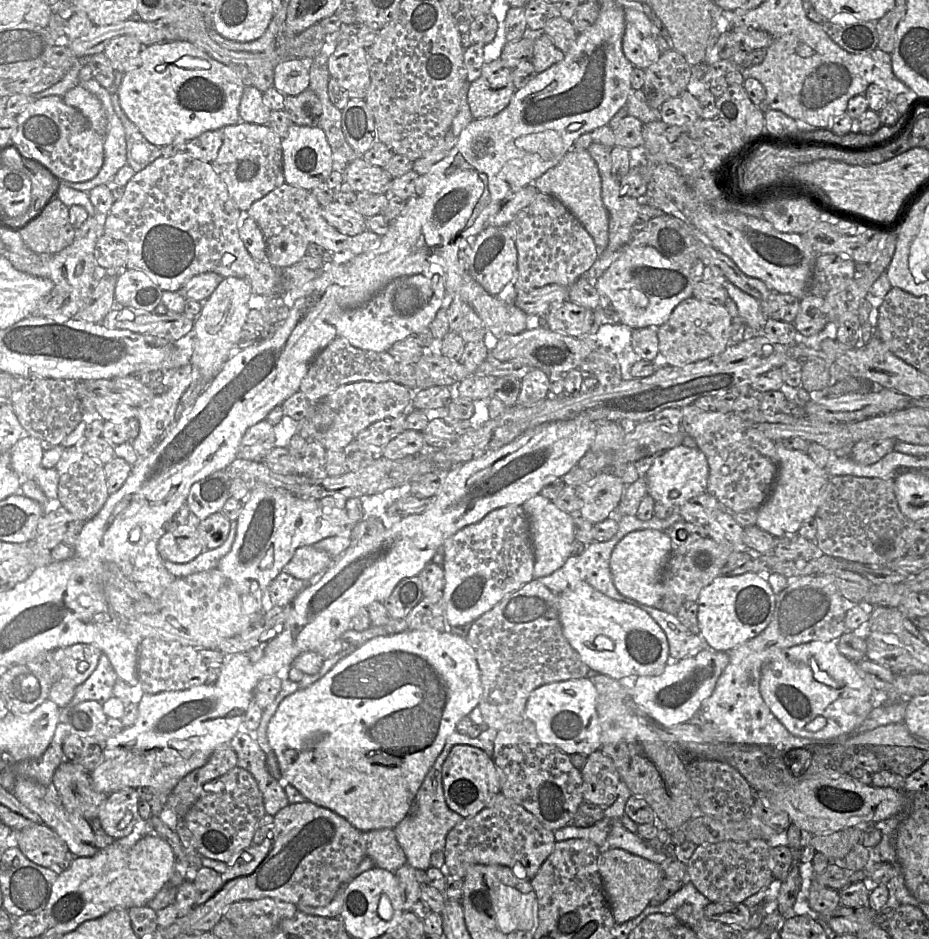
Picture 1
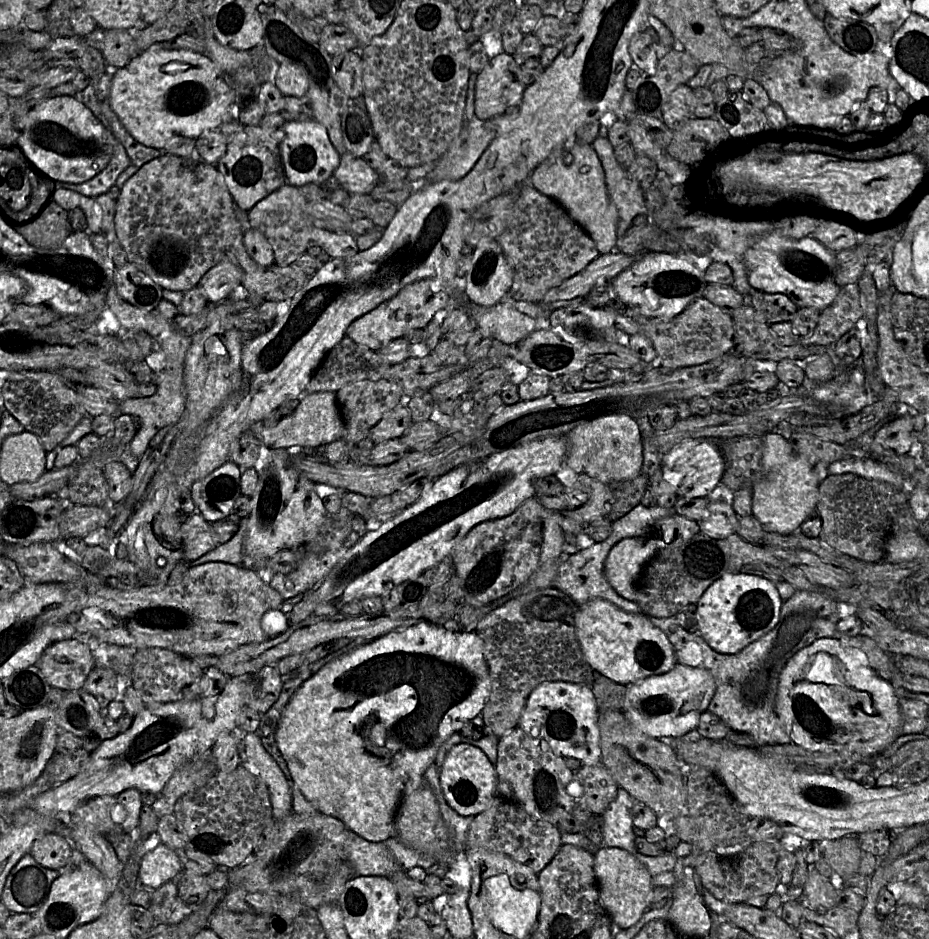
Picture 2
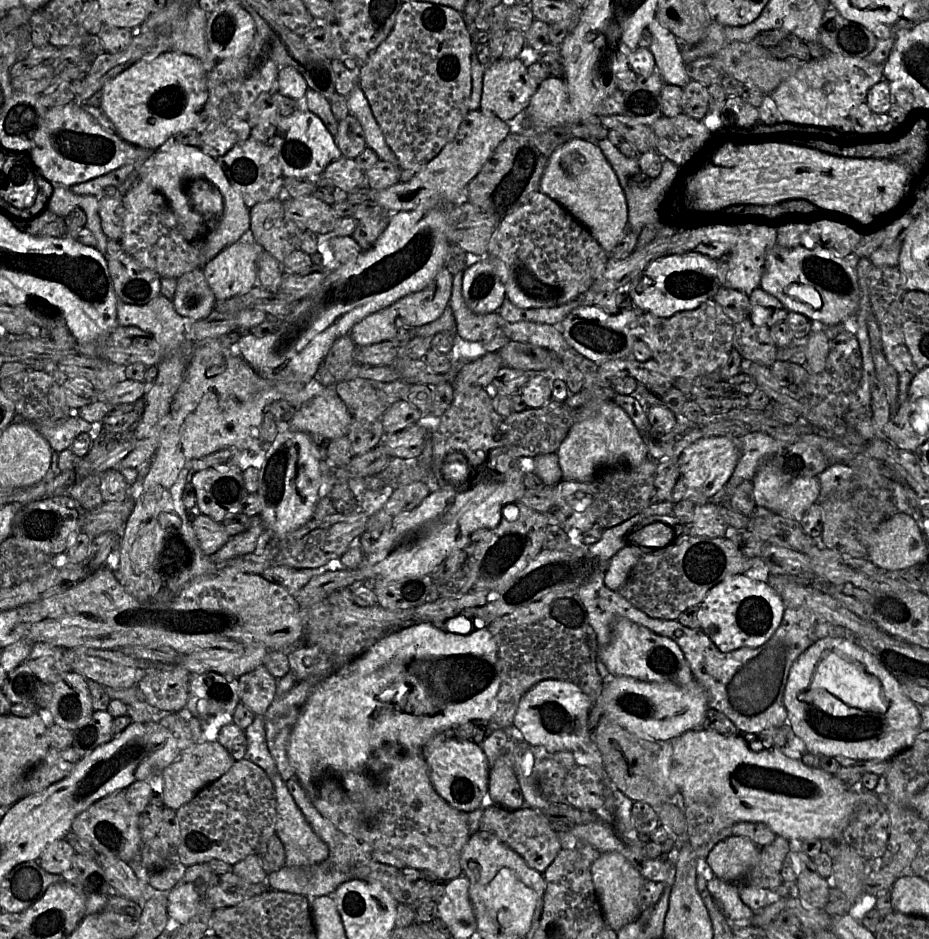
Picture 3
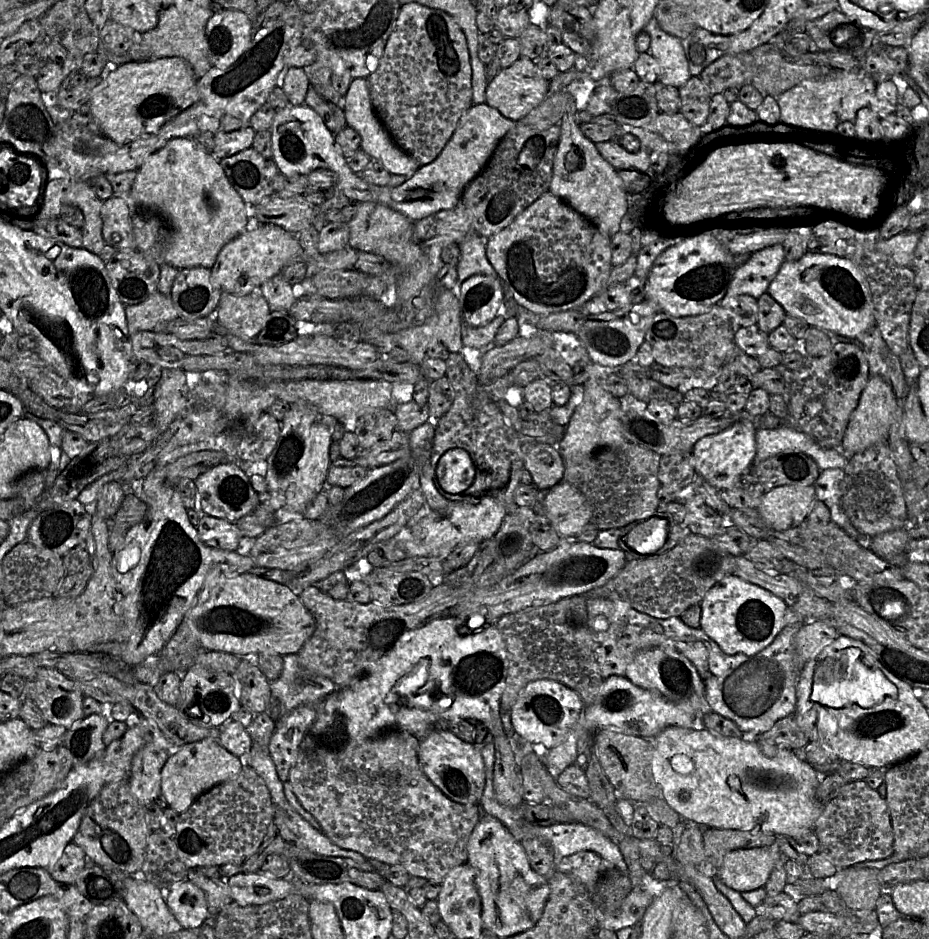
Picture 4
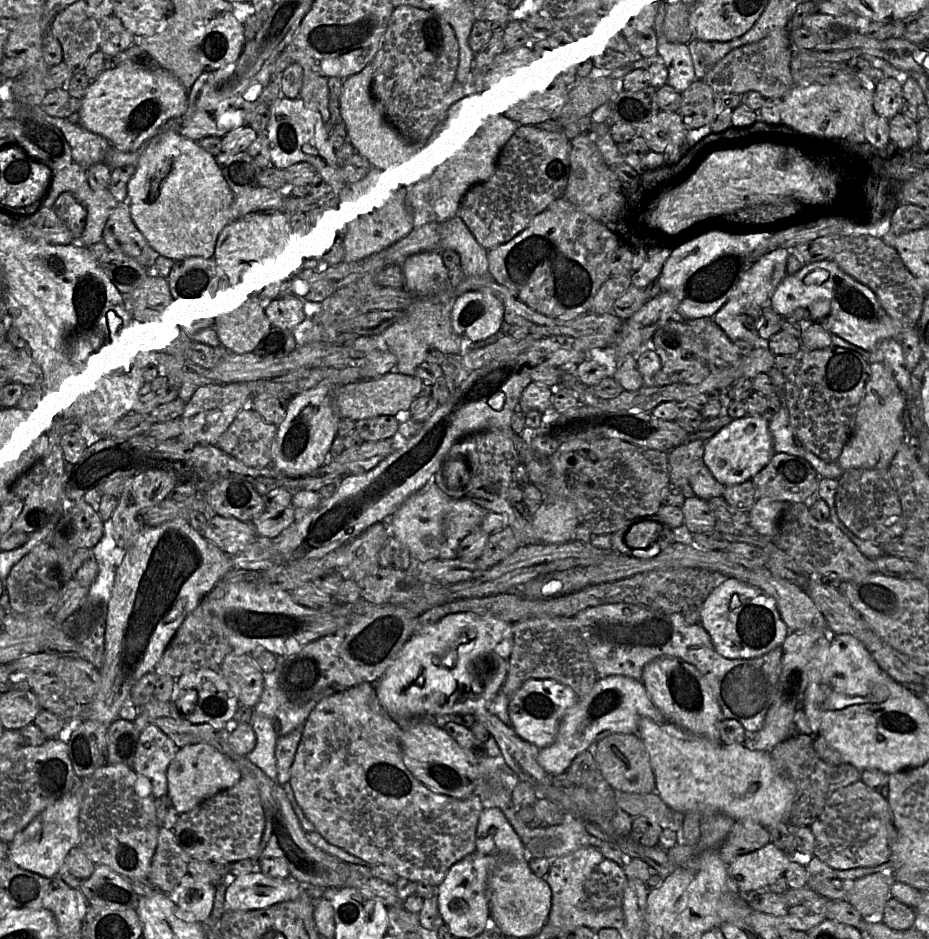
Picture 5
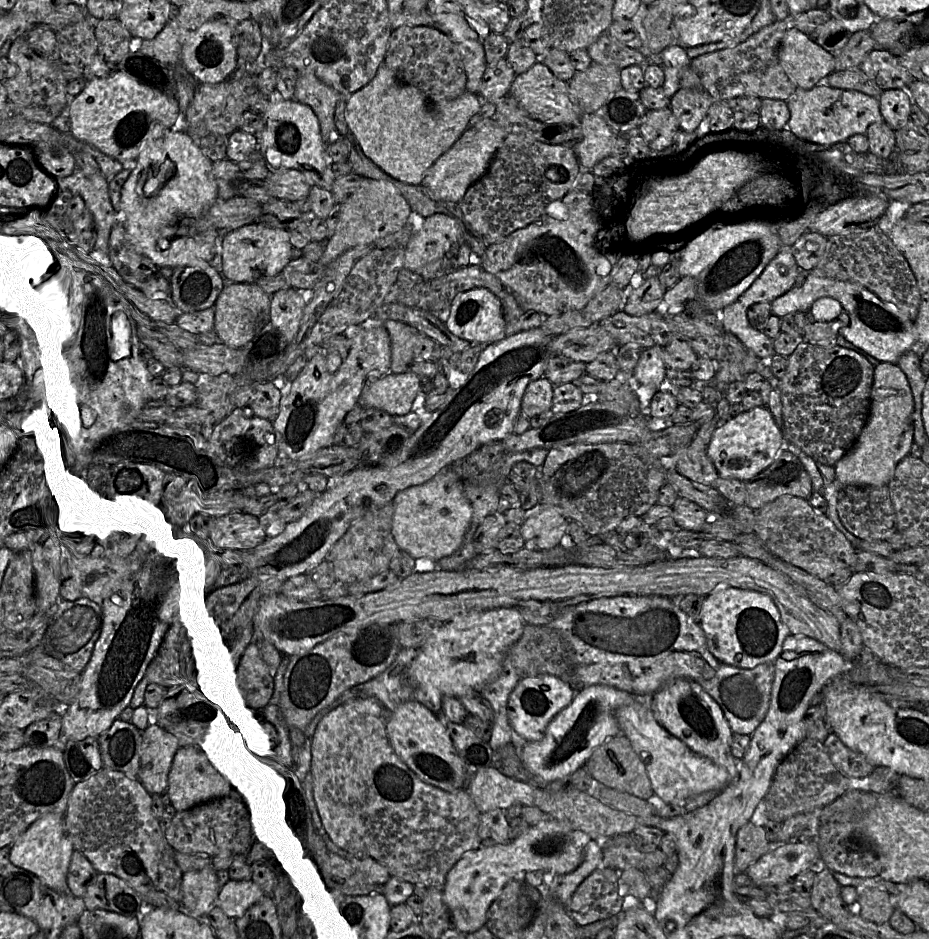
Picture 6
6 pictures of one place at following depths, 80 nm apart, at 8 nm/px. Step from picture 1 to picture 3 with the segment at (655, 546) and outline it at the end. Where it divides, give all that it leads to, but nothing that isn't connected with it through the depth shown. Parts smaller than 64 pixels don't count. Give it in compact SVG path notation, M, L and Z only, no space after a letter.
M628 544L620 549L607 564L604 574L605 585L613 591L618 591L643 553L644 551L634 544Z

